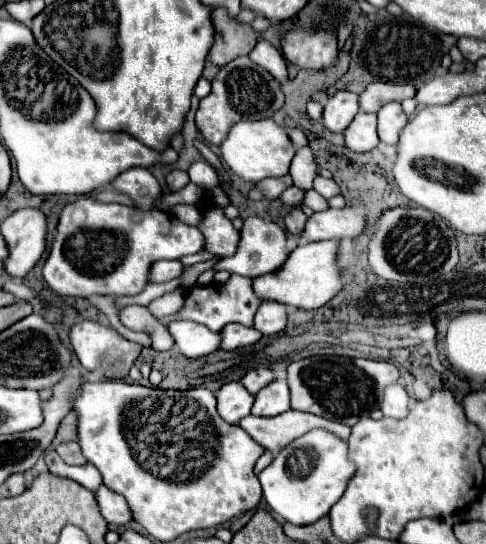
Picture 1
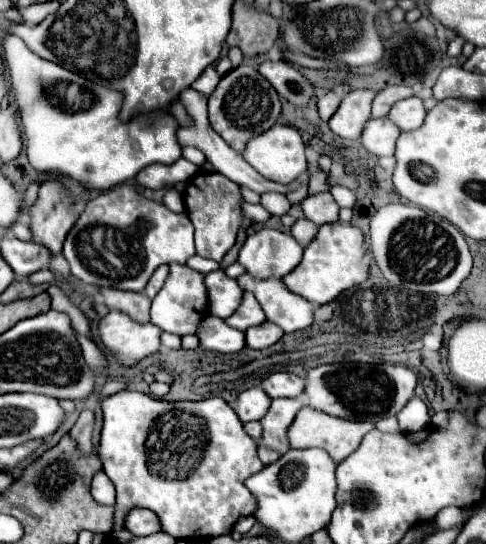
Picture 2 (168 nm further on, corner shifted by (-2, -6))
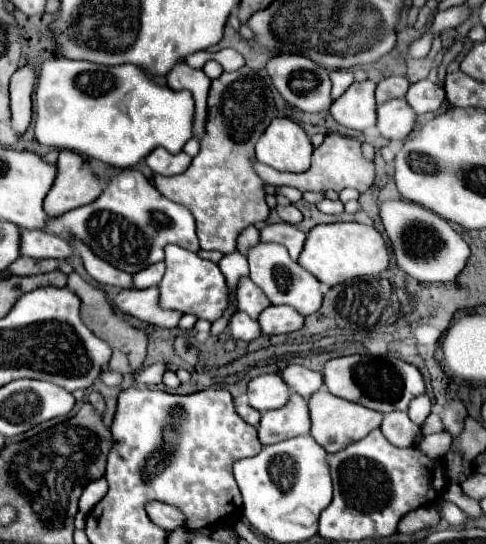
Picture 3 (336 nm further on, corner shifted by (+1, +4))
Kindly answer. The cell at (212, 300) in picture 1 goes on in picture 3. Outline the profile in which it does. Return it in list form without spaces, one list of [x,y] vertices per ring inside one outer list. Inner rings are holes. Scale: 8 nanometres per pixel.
[[[248,277],[238,283],[236,299],[238,299],[238,309],[248,313],[252,319],[256,319],[258,313],[262,313],[270,305],[270,301],[262,293],[262,289],[258,285],[254,285]]]

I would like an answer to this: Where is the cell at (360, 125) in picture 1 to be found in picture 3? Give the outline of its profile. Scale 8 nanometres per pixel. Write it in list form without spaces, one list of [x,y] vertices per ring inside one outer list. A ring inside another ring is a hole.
[[[390,99],[376,109],[378,133],[392,141],[392,139],[406,139],[414,129],[416,113],[406,105],[404,99]]]

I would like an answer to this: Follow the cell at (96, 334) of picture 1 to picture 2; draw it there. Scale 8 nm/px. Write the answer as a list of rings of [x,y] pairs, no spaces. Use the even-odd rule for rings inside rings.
[[[111,311],[99,325],[99,341],[103,343],[103,347],[113,351],[115,357],[121,363],[135,365],[139,359],[159,351],[159,347],[161,347],[161,329],[155,327],[153,323],[133,323],[133,319],[129,319],[129,315],[125,315],[121,311]]]

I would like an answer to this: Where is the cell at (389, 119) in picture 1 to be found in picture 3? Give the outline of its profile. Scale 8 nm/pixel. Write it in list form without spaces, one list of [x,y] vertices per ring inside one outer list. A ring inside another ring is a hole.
[[[428,79],[412,83],[408,93],[404,95],[408,105],[416,111],[416,115],[424,115],[430,111],[438,111],[444,99],[444,89]]]

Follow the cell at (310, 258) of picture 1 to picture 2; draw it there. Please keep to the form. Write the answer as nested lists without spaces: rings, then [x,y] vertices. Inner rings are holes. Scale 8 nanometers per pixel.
[[[325,223],[319,227],[315,239],[307,245],[303,261],[289,275],[283,277],[285,285],[309,299],[311,303],[325,305],[331,303],[339,293],[363,283],[369,277],[369,265],[365,265],[365,235],[359,227],[343,223]]]

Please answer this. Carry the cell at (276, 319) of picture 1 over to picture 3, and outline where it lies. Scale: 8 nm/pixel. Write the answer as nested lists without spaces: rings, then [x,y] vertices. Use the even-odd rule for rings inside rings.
[[[258,243],[248,251],[248,263],[250,263],[250,279],[266,293],[272,305],[290,305],[304,317],[320,309],[324,297],[322,283],[316,277],[310,277],[310,273],[304,273],[304,269],[290,259],[290,255],[282,245]]]

